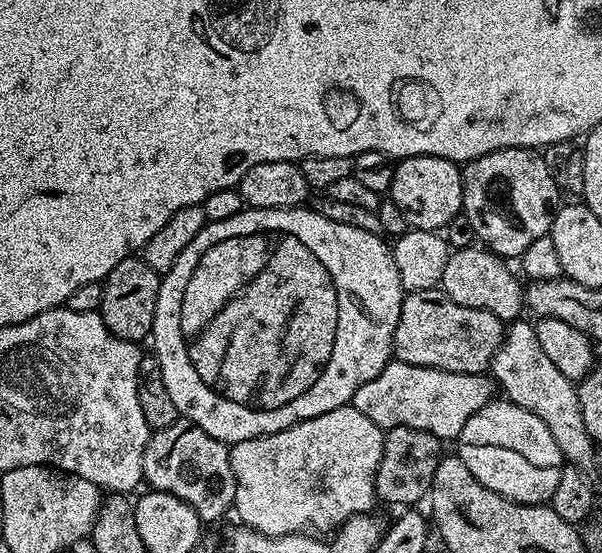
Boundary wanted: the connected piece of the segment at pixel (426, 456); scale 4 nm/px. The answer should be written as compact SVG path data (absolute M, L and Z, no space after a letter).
M391 428L384 431L385 455L379 460L379 468L375 472L375 492L383 503L409 508L421 497L428 495L433 488L435 468L443 457L442 439L431 432L423 432L419 428Z

